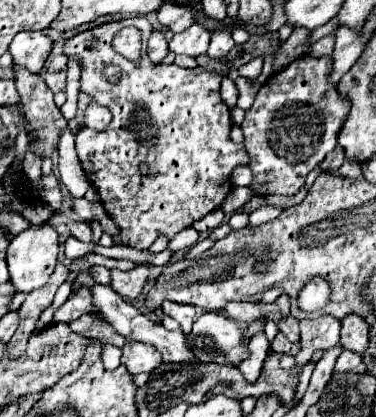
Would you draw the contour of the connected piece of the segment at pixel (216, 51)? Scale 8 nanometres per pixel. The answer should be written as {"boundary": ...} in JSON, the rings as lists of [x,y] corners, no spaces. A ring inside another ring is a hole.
{"boundary":[[[228,29],[214,31],[210,47],[208,47],[208,55],[214,57],[214,59],[218,59],[218,57],[226,55],[232,47],[234,47],[234,39],[232,39],[232,33]]]}

